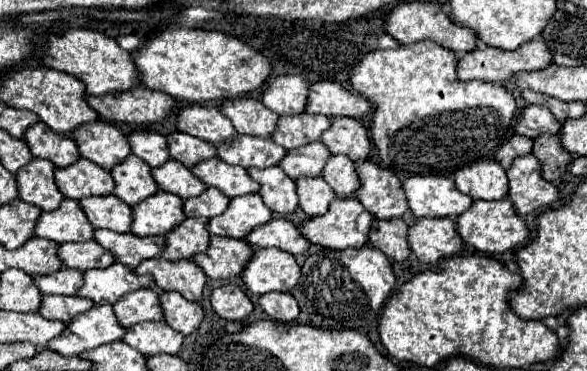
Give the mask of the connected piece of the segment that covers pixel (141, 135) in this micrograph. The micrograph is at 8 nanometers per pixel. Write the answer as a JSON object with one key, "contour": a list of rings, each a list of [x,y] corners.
{"contour":[[[133,131],[129,135],[129,143],[131,143],[131,151],[137,157],[141,157],[145,163],[149,163],[151,167],[161,167],[171,159],[167,139],[159,133]]]}

